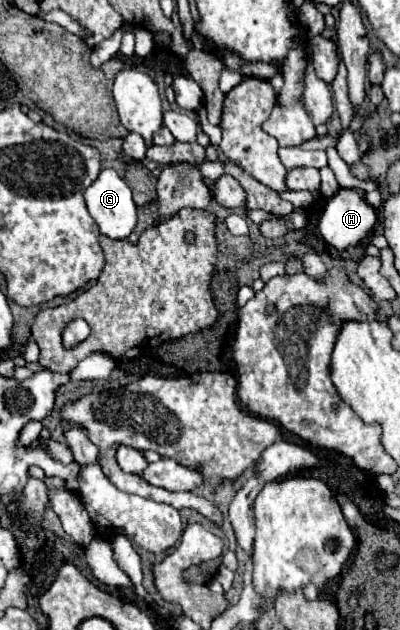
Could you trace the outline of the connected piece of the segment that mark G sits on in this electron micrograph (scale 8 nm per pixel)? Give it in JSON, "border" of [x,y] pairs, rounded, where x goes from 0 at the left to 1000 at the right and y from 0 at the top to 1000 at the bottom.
{"border":[[[255,270],[210,302],[225,343],[270,378],[310,381],[340,359],[340,324],[320,292],[285,273]]]}

